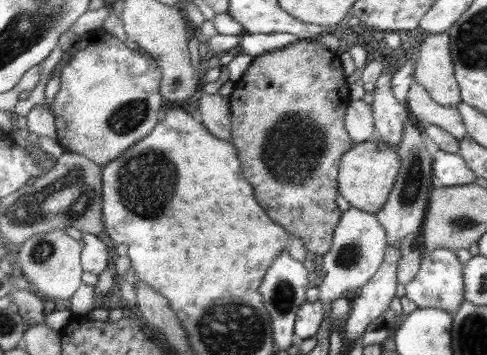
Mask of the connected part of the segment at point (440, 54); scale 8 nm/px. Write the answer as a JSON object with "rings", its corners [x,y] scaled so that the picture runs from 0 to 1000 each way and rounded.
{"rings":[[[875,96],[869,107],[850,186],[850,228],[899,293],[938,301],[949,282],[924,155],[924,101]]]}

